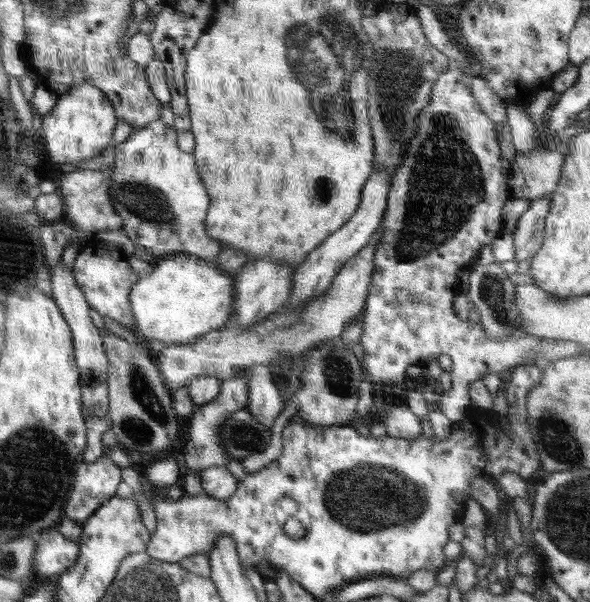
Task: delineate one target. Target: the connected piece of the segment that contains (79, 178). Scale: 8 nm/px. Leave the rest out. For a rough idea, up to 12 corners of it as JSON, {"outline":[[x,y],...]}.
{"outline":[[114,165],[61,176],[65,216],[84,232],[123,219],[108,194]]}

